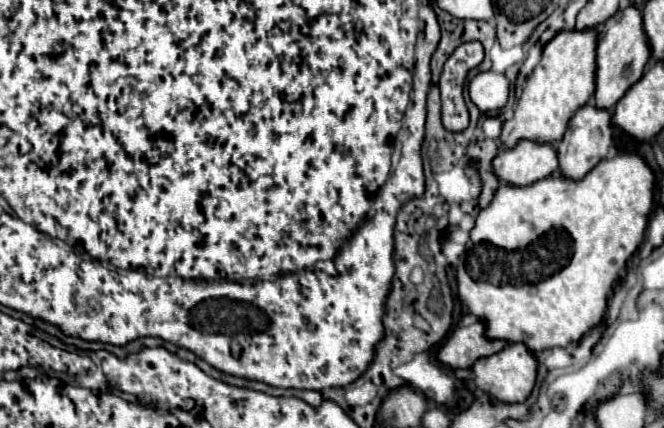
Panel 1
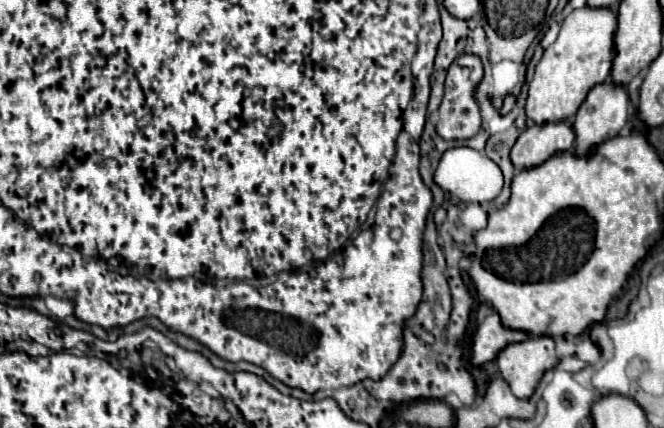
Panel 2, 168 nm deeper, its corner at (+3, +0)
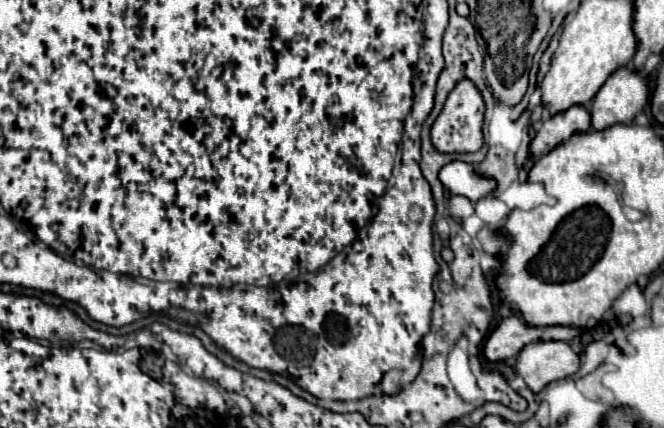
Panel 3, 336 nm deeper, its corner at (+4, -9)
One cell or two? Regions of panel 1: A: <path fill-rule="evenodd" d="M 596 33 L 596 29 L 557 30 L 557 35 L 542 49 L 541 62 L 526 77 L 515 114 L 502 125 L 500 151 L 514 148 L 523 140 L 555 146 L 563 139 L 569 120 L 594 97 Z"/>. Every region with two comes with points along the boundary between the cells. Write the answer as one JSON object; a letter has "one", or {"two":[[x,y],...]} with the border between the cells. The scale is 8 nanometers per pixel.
{"A":"one"}

